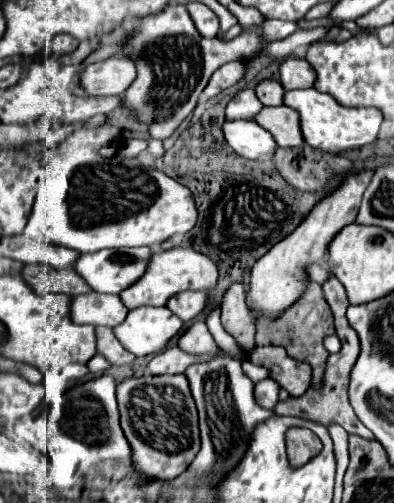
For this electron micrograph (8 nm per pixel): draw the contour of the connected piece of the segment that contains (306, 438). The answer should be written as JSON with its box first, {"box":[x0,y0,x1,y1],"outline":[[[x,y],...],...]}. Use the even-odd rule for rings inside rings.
{"box":[286,428,322,466],"outline":[[[288,428],[286,452],[292,466],[306,462],[306,456],[316,456],[322,449],[320,439],[307,428]]]}

